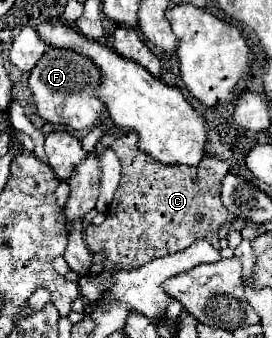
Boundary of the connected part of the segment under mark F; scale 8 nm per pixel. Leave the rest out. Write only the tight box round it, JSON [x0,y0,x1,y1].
[29,48,105,130]

